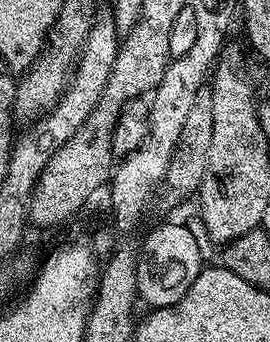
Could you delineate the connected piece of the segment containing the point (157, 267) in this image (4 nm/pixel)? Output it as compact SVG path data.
M186 224L159 225L144 241L141 241L139 262L137 263L137 283L139 284L138 296L148 301L151 307L172 305L177 303L189 291L193 279L197 279L199 270L204 268L205 256L198 249L197 240L187 230Z

